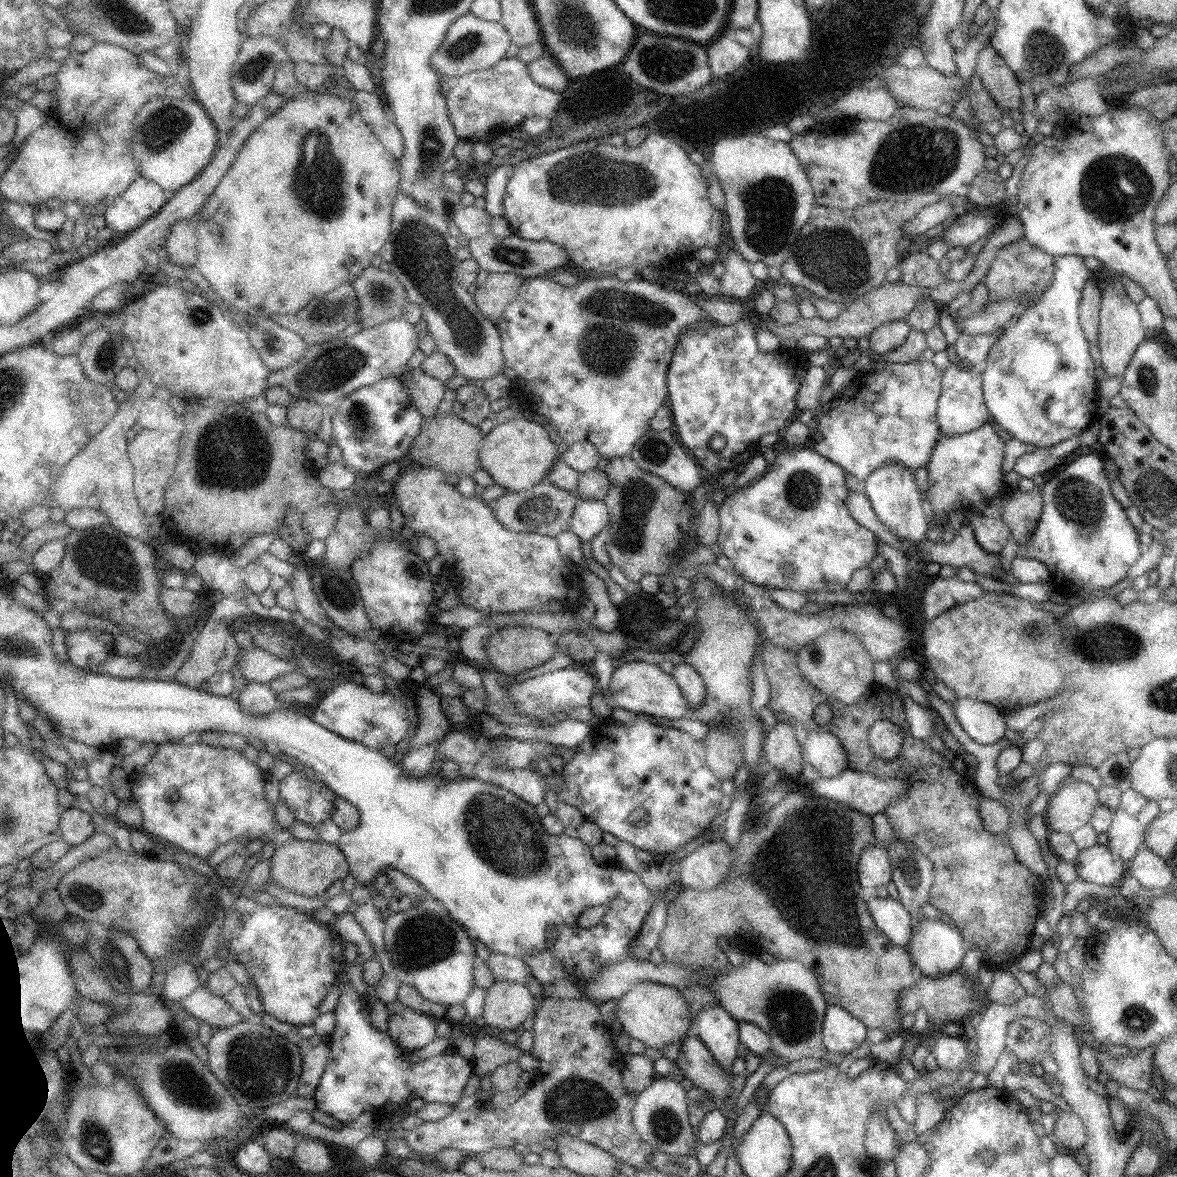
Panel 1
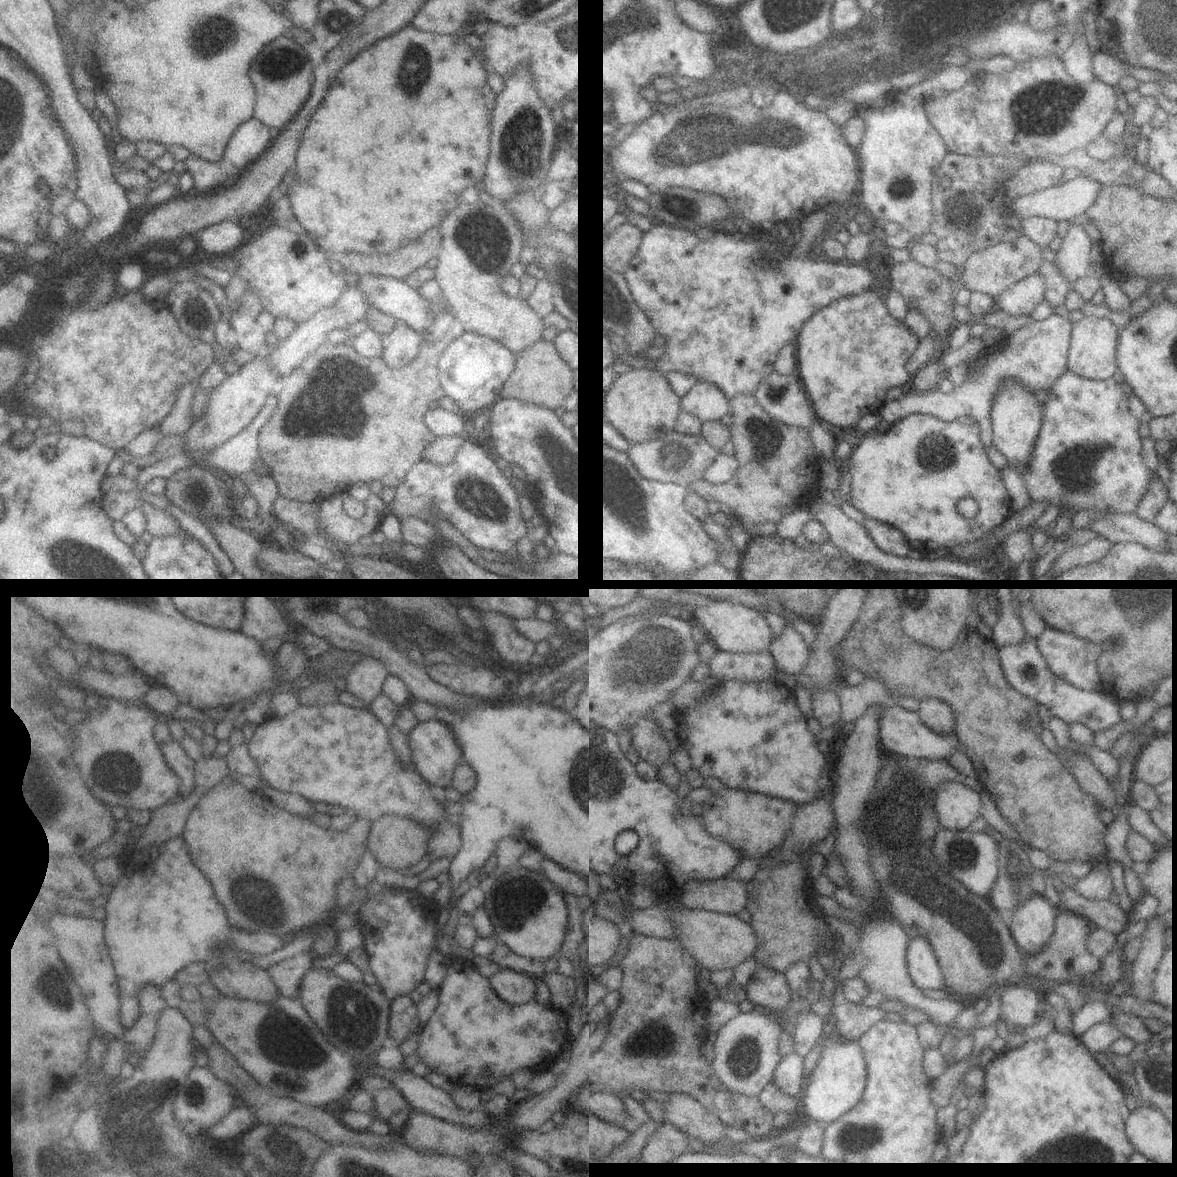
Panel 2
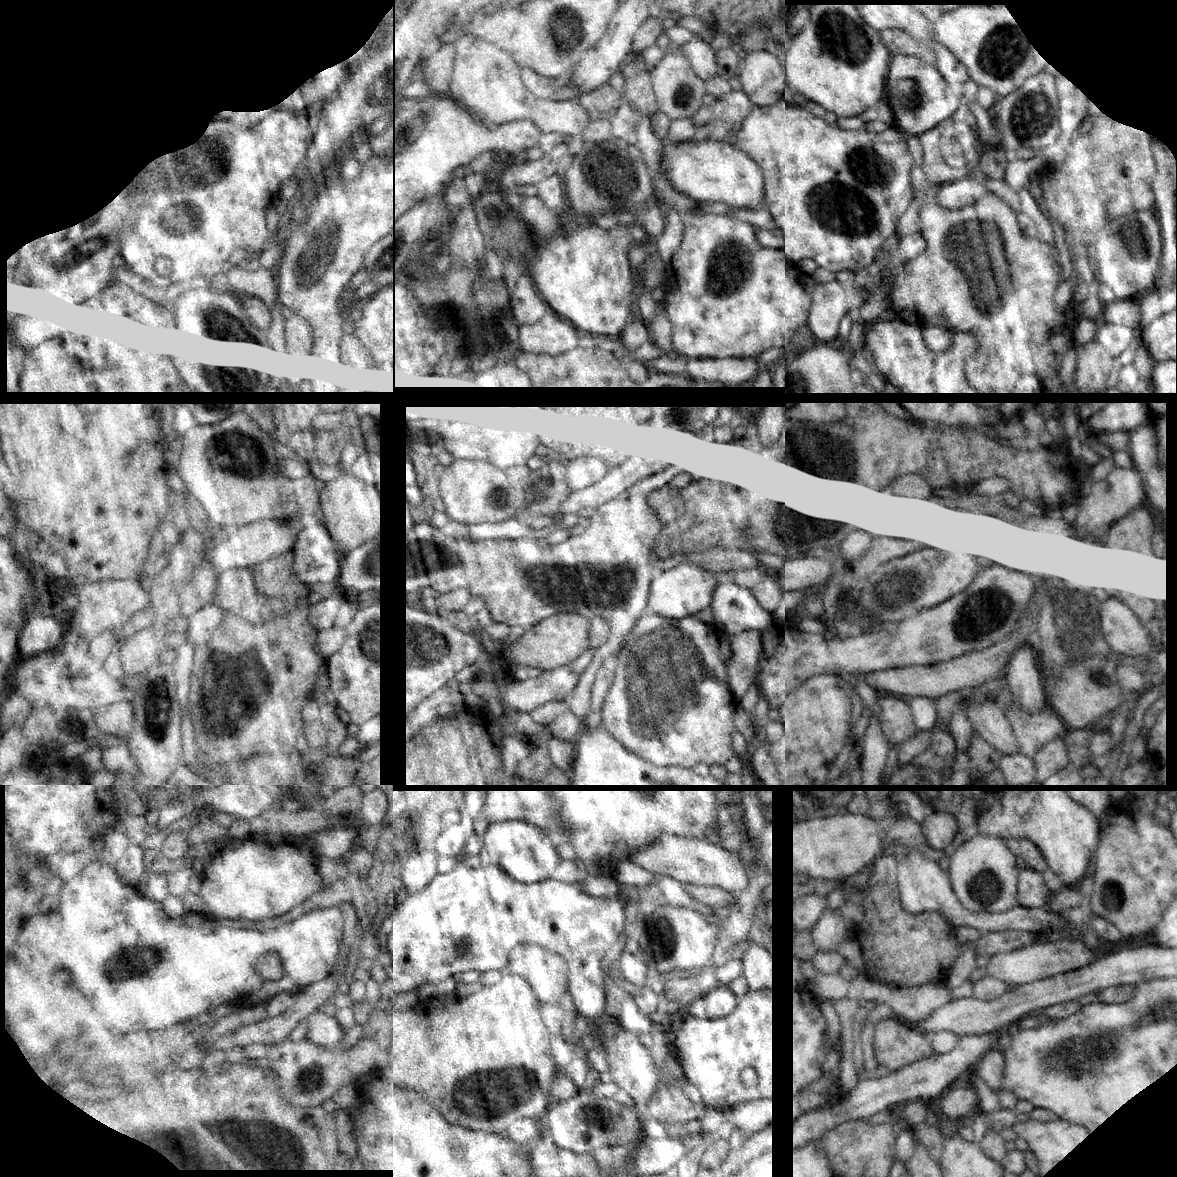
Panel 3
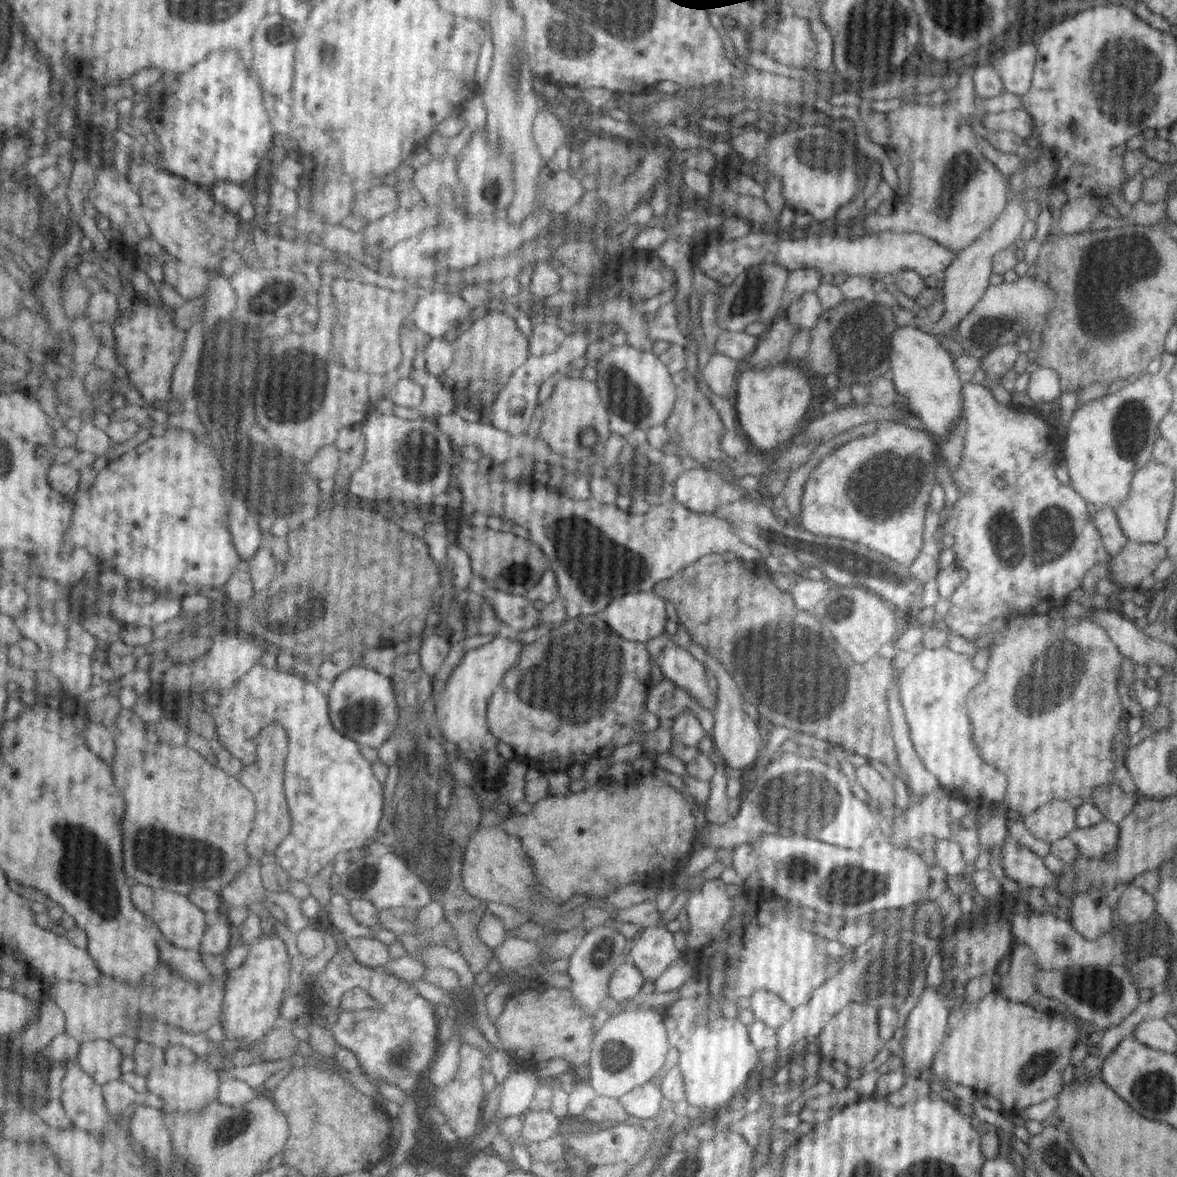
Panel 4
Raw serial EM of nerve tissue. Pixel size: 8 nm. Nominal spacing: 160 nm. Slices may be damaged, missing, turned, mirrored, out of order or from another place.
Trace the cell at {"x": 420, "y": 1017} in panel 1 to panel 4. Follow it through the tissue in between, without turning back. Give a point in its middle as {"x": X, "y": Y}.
{"x": 371, "y": 952}

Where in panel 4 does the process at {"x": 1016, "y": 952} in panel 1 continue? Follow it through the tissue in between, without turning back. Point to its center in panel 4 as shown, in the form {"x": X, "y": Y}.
{"x": 791, "y": 668}

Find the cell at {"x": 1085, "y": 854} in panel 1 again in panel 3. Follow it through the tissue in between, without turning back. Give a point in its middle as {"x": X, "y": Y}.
{"x": 1127, "y": 414}

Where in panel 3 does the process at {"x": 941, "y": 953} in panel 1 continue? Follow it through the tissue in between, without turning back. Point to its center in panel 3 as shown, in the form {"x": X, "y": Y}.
{"x": 1123, "y": 632}

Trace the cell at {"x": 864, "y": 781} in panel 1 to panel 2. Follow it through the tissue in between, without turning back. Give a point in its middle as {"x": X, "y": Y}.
{"x": 902, "y": 733}

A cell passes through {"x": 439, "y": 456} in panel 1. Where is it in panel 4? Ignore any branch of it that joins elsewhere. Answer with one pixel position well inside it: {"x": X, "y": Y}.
{"x": 492, "y": 348}

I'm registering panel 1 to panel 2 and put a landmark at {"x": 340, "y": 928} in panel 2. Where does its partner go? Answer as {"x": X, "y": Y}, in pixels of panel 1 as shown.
{"x": 237, "y": 972}

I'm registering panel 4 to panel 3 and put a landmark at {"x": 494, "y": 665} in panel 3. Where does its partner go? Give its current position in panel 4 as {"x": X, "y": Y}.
{"x": 456, "y": 540}

